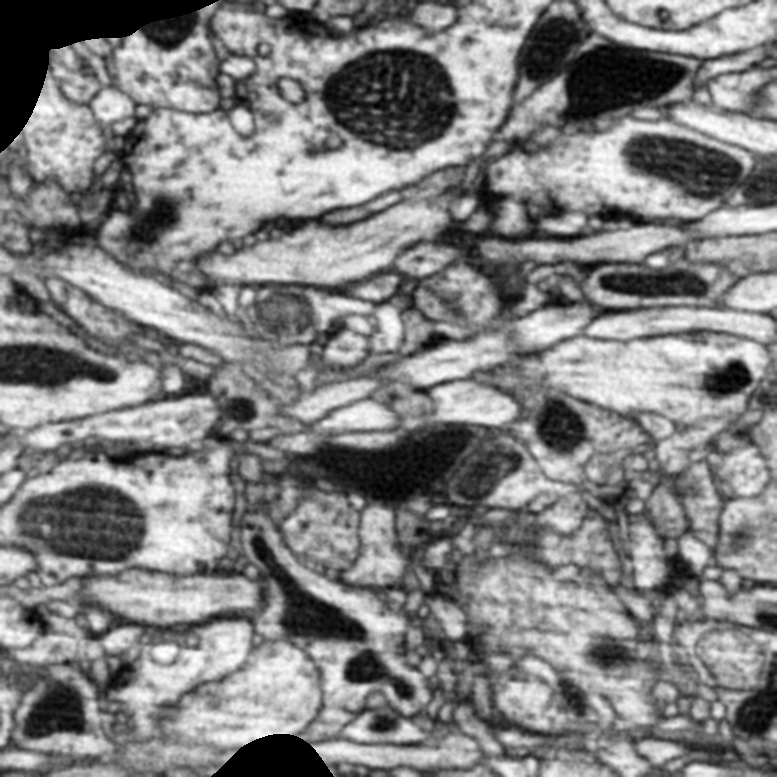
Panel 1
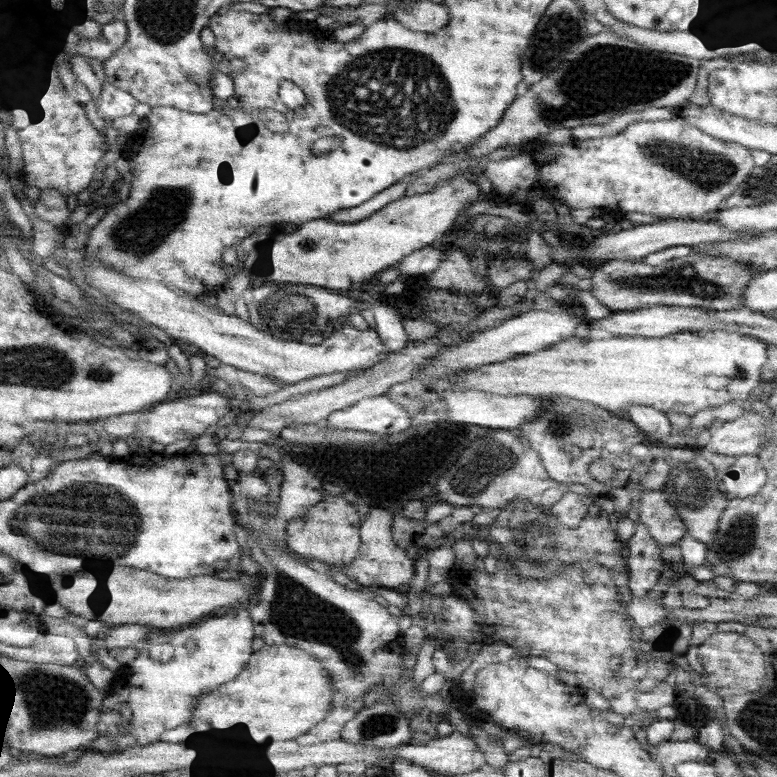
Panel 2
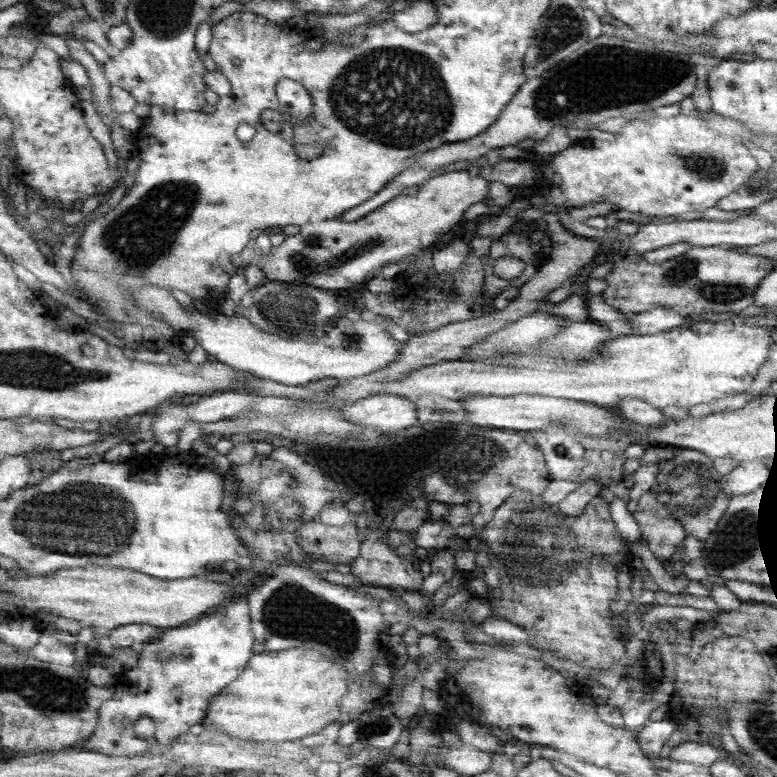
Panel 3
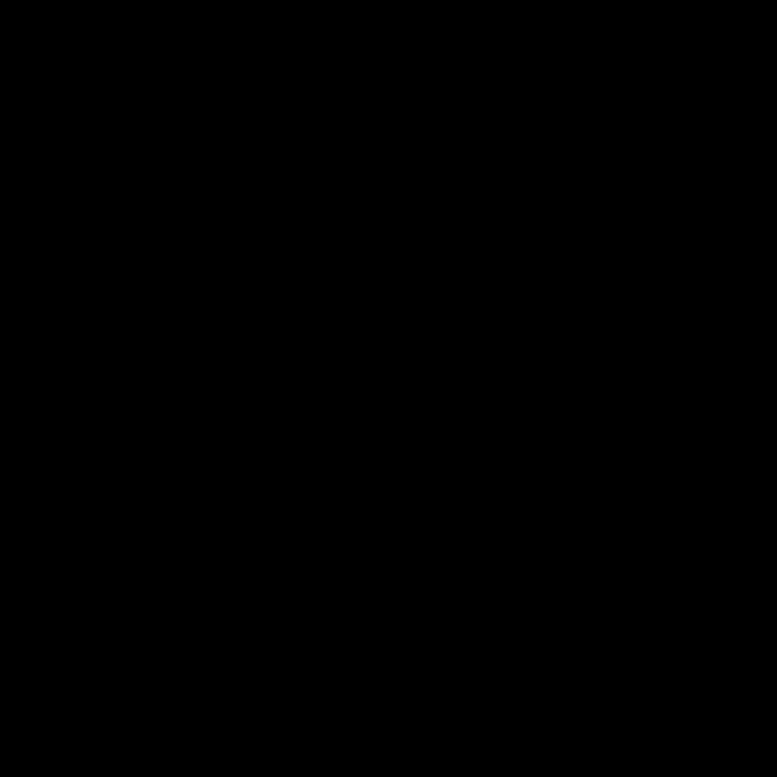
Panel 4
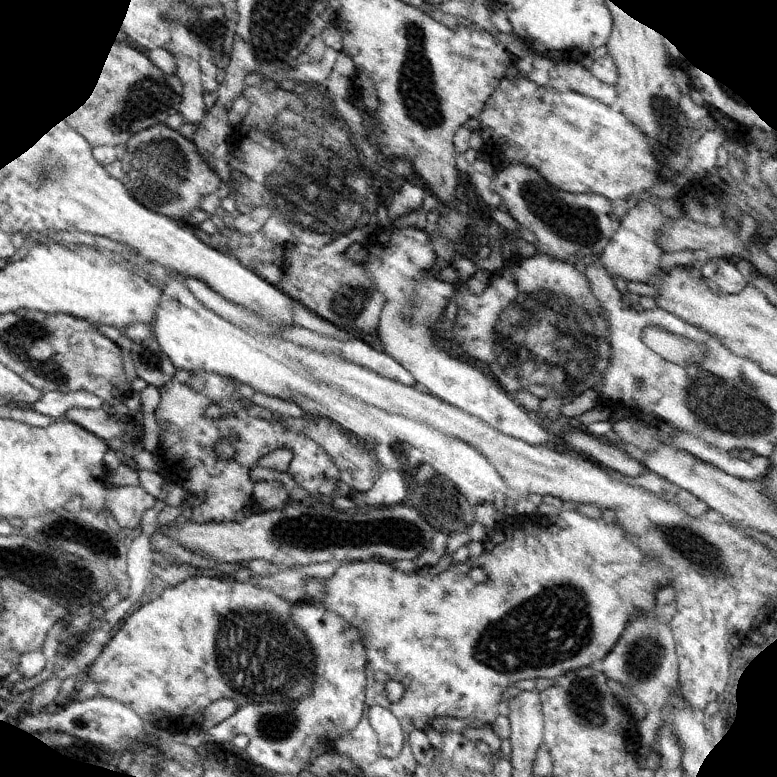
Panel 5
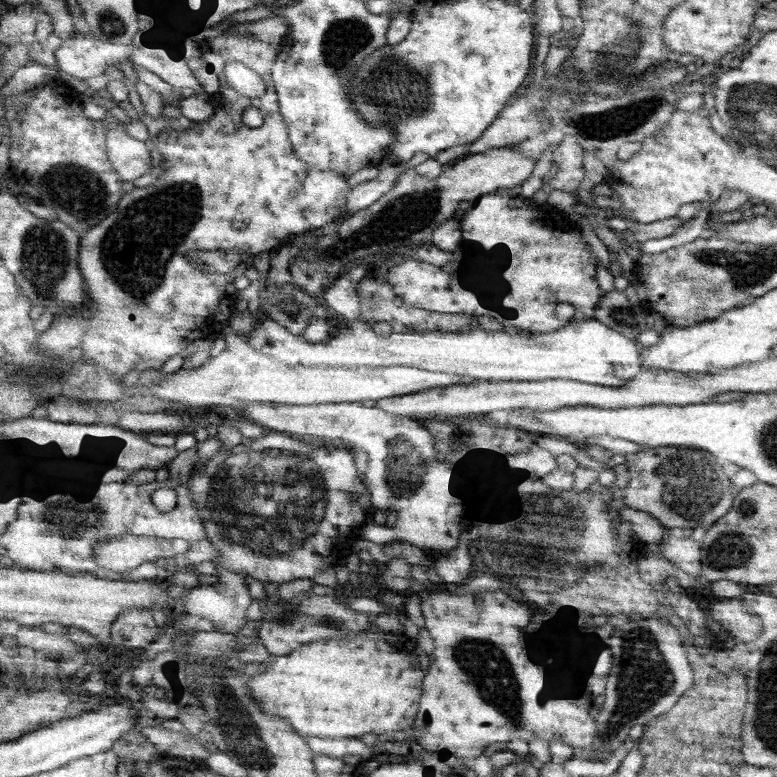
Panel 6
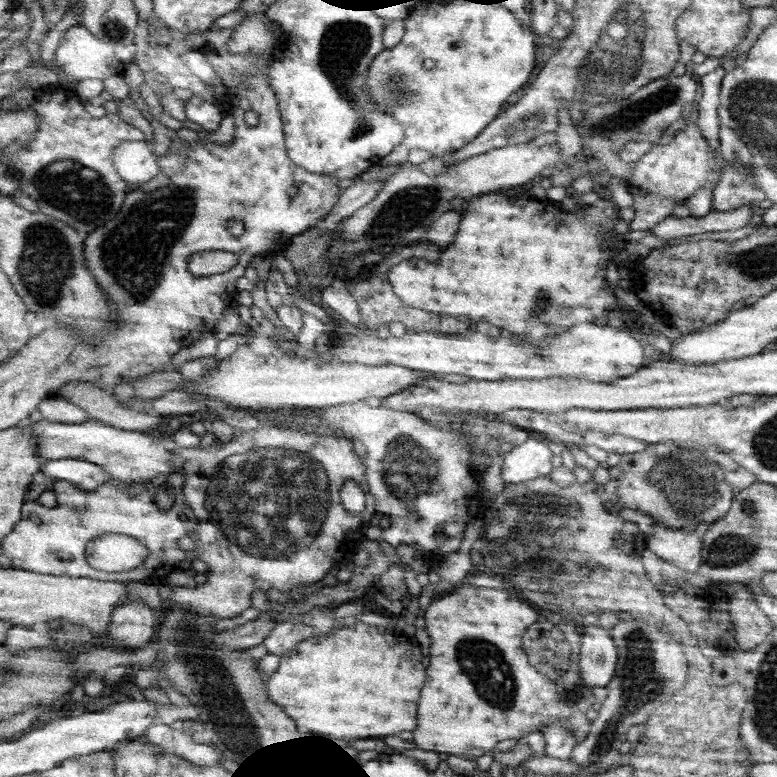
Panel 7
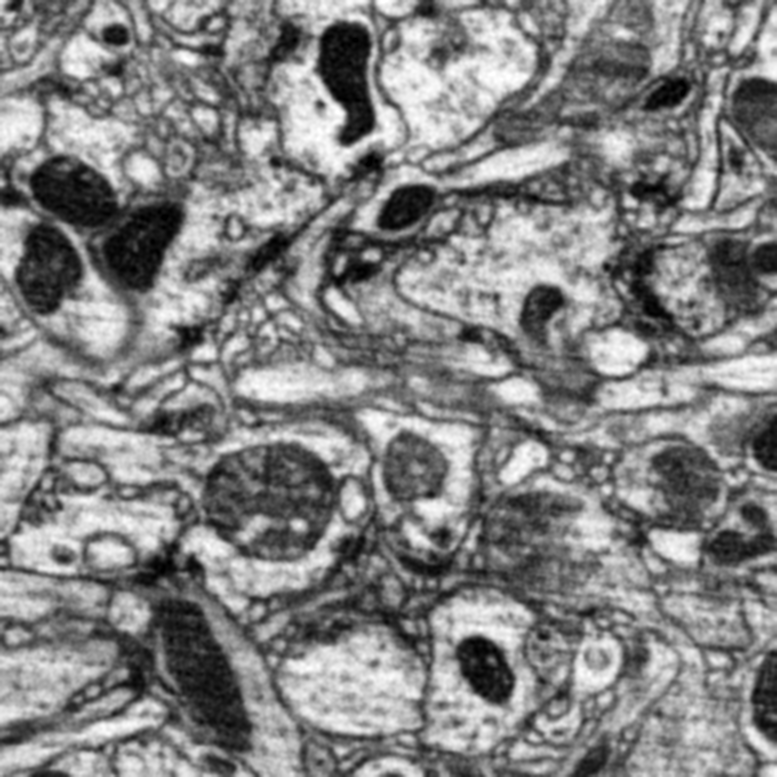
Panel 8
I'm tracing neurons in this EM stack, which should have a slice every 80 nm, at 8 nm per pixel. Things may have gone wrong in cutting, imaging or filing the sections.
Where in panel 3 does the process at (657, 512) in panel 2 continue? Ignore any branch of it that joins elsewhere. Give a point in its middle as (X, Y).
(663, 533)

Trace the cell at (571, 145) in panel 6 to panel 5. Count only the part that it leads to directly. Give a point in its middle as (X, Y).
(26, 470)

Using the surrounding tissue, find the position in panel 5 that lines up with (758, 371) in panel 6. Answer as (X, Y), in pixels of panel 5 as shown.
(47, 246)

